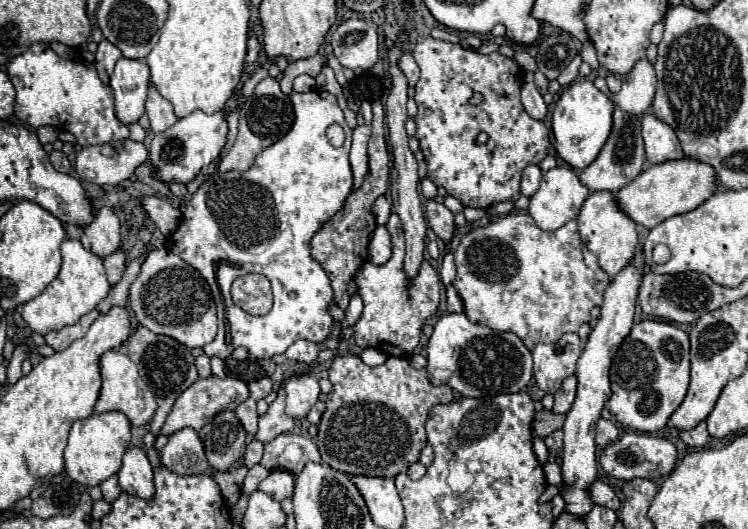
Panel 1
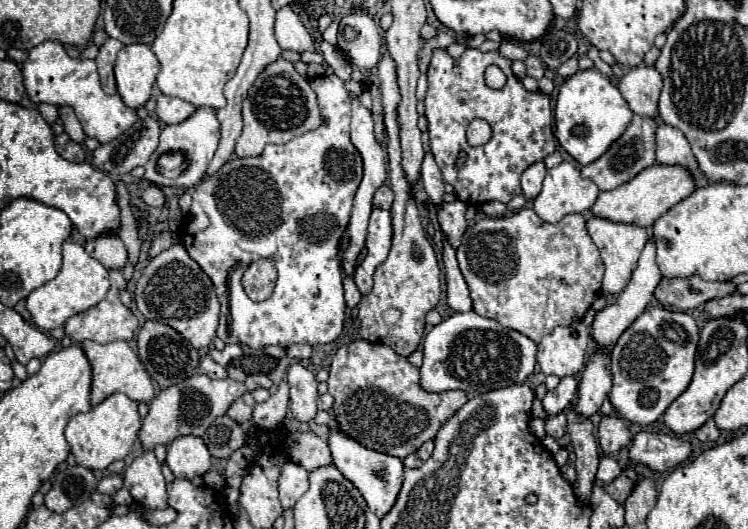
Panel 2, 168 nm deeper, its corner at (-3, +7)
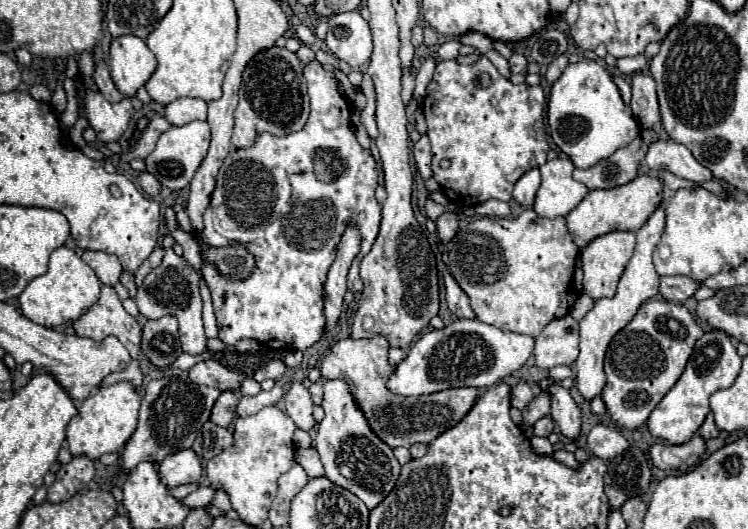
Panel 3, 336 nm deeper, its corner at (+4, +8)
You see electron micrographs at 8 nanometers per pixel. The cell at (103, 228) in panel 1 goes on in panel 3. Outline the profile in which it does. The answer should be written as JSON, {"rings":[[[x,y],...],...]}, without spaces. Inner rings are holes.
{"rings":[[[84,250],[82,260],[96,272],[102,284],[114,286],[122,274],[122,264],[114,254],[108,254],[102,250]]]}

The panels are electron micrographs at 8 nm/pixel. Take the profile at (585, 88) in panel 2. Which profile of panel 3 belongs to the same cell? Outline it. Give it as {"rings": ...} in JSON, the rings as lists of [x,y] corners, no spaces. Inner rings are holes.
{"rings":[[[594,60],[568,64],[552,84],[547,102],[547,121],[554,144],[574,162],[576,168],[590,168],[618,148],[630,144],[640,132],[630,106],[624,104],[612,76]]]}

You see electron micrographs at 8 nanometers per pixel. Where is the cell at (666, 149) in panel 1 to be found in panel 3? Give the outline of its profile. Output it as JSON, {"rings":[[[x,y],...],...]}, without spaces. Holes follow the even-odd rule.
{"rings":[[[658,140],[656,144],[652,144],[648,148],[644,162],[652,172],[668,170],[674,176],[686,178],[692,182],[704,182],[704,180],[712,178],[710,170],[706,170],[702,164],[698,164],[696,158],[692,156],[692,152],[686,146],[676,144],[674,140]]]}

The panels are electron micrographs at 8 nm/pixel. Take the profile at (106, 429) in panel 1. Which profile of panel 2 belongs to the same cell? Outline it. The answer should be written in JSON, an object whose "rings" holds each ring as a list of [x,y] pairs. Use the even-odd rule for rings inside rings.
{"rings":[[[113,393],[99,405],[91,407],[87,413],[75,415],[65,429],[65,437],[79,465],[85,465],[93,471],[101,471],[109,463],[127,457],[137,439],[139,429],[141,429],[141,415],[137,411],[137,401],[129,399],[123,393]]]}

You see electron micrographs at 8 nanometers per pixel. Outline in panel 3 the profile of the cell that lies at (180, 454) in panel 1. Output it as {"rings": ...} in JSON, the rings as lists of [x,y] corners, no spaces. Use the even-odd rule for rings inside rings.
{"rings":[[[192,448],[178,450],[166,456],[166,460],[162,460],[158,474],[160,474],[162,484],[166,486],[198,482],[202,476],[202,460],[198,458],[198,454]]]}

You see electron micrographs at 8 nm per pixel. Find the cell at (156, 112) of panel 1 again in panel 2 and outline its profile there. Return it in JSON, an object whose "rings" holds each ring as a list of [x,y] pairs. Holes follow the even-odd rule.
{"rings":[[[167,95],[157,97],[157,117],[167,125],[183,123],[187,117],[195,113],[195,109],[197,109],[195,105],[177,97],[167,97]]]}

